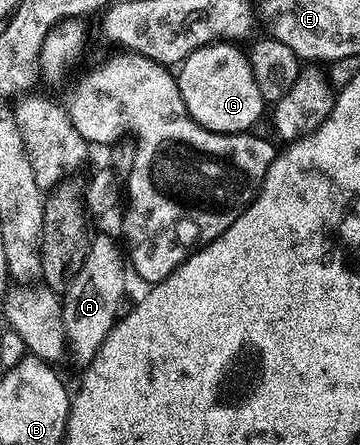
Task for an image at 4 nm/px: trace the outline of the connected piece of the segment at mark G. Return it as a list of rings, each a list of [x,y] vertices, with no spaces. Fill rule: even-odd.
[[[233,42],[208,44],[195,54],[191,54],[181,61],[179,71],[176,73],[179,94],[183,94],[183,102],[191,114],[191,118],[199,126],[203,126],[212,132],[249,132],[252,124],[261,116],[261,111],[266,111],[267,103],[256,84],[253,66],[248,55],[240,52],[238,45]]]

